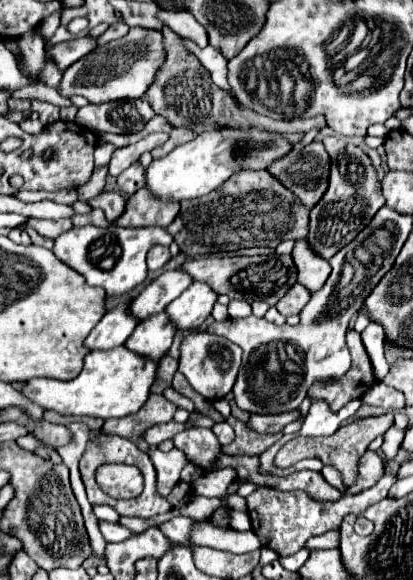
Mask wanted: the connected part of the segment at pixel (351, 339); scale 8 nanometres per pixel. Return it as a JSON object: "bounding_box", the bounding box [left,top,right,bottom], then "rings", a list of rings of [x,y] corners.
{"bounding_box":[310,330,374,412],"rings":[[[356,330],[346,332],[346,346],[352,356],[350,372],[346,372],[342,380],[330,380],[330,384],[314,384],[314,388],[310,388],[312,400],[326,400],[334,412],[338,412],[346,402],[362,398],[362,394],[374,384],[372,366]]]}

